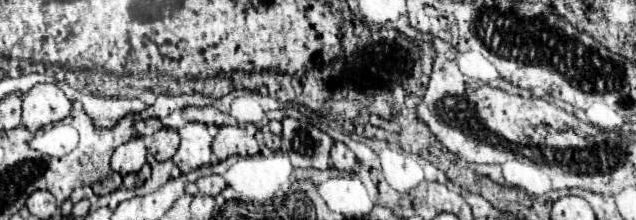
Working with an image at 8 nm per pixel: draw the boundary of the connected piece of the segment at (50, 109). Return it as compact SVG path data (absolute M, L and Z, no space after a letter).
M55 83L35 85L23 95L23 125L37 131L43 125L61 121L71 113L71 101Z

